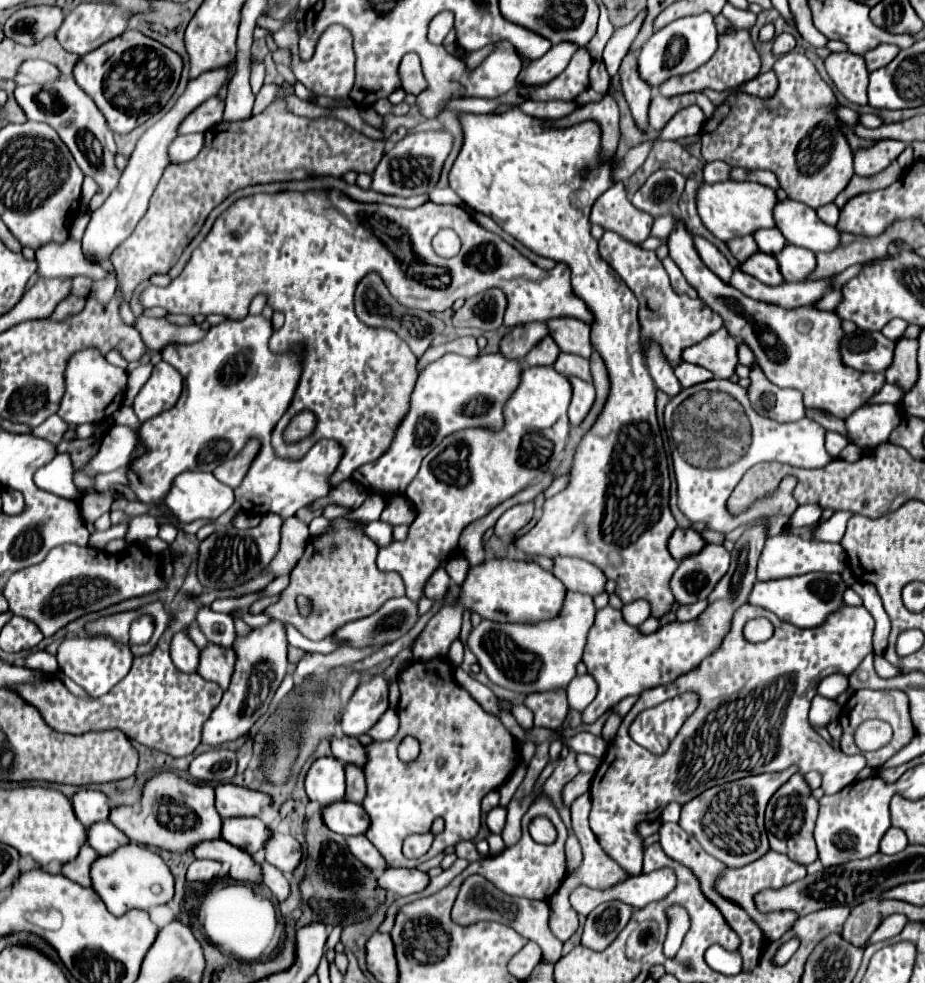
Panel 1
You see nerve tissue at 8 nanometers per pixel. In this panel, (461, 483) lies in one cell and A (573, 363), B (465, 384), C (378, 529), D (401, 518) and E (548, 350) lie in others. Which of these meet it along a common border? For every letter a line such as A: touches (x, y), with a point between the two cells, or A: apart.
A: touches (559, 372)
B: touches (467, 428)
C: touches (386, 545)
D: touches (413, 506)
E: touches (544, 365)

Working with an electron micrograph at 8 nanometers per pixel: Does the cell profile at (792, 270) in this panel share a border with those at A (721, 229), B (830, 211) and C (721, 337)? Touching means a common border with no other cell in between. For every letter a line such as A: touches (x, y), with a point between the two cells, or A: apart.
A: apart
B: apart
C: apart

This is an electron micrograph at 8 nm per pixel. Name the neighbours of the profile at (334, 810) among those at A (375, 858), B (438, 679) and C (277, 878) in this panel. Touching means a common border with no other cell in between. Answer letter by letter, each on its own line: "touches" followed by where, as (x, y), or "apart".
A: touches (355, 835)
B: touches (368, 818)
C: apart

